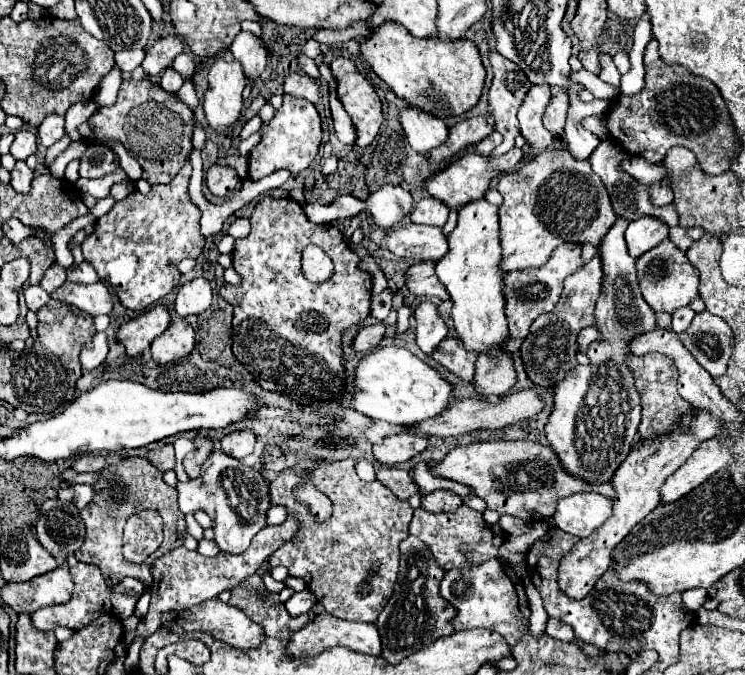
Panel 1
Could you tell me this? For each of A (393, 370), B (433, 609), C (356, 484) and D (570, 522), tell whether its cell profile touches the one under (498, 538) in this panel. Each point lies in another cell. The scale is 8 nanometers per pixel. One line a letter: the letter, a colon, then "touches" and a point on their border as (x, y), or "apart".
A: apart
B: touches (428, 550)
C: touches (410, 522)
D: apart

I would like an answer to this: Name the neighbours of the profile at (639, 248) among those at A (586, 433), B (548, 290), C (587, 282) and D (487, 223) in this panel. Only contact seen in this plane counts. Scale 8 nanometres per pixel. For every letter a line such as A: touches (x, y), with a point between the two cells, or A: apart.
A: touches (626, 243)
B: apart
C: apart
D: apart

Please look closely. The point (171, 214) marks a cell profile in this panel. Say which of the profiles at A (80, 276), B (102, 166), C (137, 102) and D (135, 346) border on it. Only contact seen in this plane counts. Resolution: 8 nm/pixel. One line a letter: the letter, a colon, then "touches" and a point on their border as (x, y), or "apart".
A: touches (93, 268)
B: apart
C: touches (163, 183)
D: touches (151, 308)

